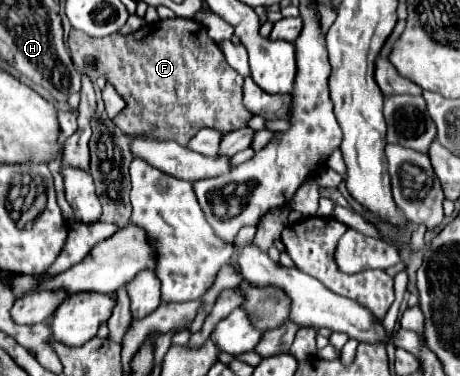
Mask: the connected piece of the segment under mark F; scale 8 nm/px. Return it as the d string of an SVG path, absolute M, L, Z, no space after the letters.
M175 17L175 19L155 21L151 25L149 23L143 25L135 33L129 33L129 35L111 33L101 39L89 37L77 29L71 29L67 45L71 51L73 65L79 69L79 73L85 73L91 81L97 81L99 77L103 77L121 95L121 99L125 101L125 109L113 119L113 123L127 135L147 133L155 139L177 141L185 147L201 127L225 129L227 133L227 131L245 127L249 117L253 117L243 107L243 101L241 101L243 77L233 67L229 67L217 43L207 35L207 29L193 19Z

